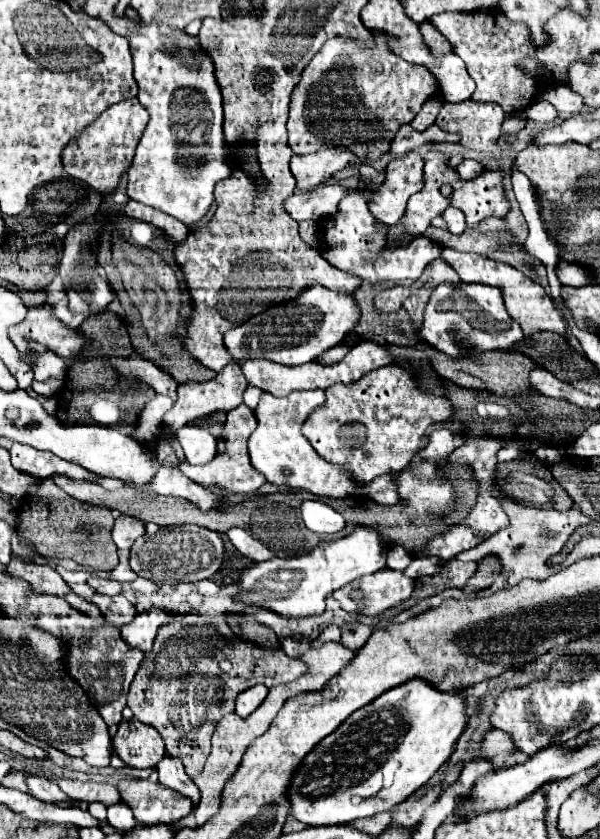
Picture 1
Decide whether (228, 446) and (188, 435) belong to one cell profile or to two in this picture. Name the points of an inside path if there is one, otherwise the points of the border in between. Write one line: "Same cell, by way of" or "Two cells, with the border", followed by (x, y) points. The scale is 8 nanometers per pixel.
Two cells, with the border (186, 462), (190, 465), (205, 465), (209, 464), (209, 462), (212, 462), (213, 458), (217, 456), (218, 439)

